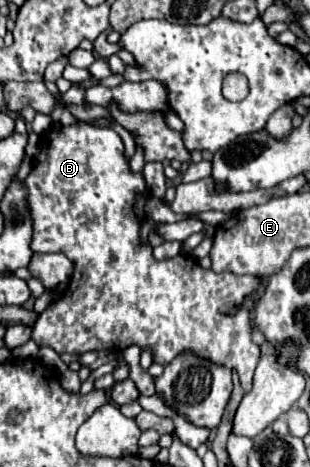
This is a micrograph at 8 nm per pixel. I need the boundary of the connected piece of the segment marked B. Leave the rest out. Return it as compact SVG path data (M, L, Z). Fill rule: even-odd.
M79 121L67 127L53 127L49 133L43 135L43 145L41 145L41 153L37 157L37 165L33 167L33 171L29 173L29 177L25 179L25 189L27 189L27 205L29 205L29 213L33 219L33 239L31 239L31 249L37 253L65 253L73 263L75 263L75 275L73 277L73 287L67 287L67 293L51 303L37 319L37 323L33 325L33 341L39 347L53 347L57 353L85 353L85 351L123 351L125 347L129 347L129 343L137 343L137 347L141 349L149 349L153 351L153 361L167 365L171 363L177 355L185 355L185 353L195 353L199 357L205 357L209 361L213 361L215 365L223 365L229 369L235 369L239 379L241 379L241 387L243 391L249 391L251 387L251 379L253 379L253 371L255 365L259 361L259 345L251 339L251 329L249 329L249 311L243 307L243 301L257 291L259 287L259 277L257 275L233 275L229 271L225 273L213 273L211 269L201 269L201 265L193 259L193 257L183 257L177 255L175 259L165 259L165 261L157 261L153 259L153 247L151 245L143 245L141 243L141 223L145 221L145 203L149 201L149 191L147 191L147 183L143 173L133 173L129 169L129 159L125 157L125 147L121 137L111 129L111 127L95 127L87 121ZM237 307L235 315L229 315L231 309Z

